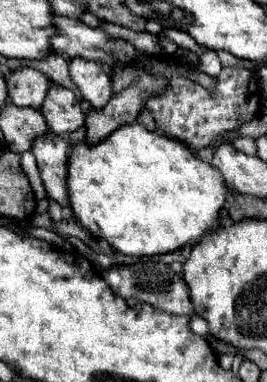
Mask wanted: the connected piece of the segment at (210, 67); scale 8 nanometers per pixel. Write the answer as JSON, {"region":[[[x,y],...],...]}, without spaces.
{"region":[[[205,52],[201,58],[199,58],[199,70],[209,74],[209,76],[217,76],[221,72],[221,64],[217,58],[213,58],[213,52]]]}

